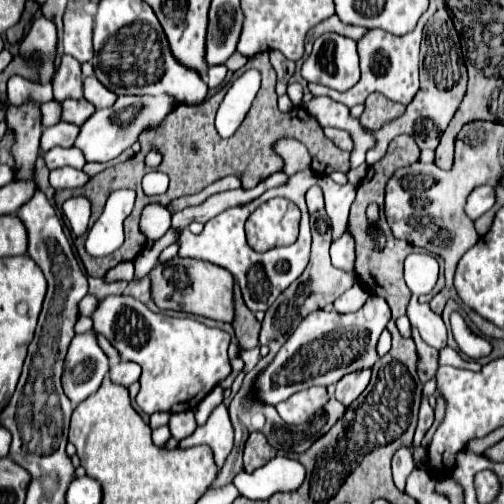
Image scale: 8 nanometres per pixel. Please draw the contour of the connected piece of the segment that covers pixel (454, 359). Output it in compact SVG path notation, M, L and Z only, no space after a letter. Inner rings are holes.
M450 347L440 351L440 365L450 365L450 367L458 367L458 369L470 369L470 371L480 371L482 369L482 365L478 361L464 359L464 357L460 357L460 353L456 353Z

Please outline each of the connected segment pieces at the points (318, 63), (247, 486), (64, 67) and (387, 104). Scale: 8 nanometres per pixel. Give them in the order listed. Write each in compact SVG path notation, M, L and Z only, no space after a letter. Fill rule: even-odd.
M338 33L320 35L314 41L314 51L302 65L302 77L336 91L348 91L360 79L356 41Z
M277 456L254 473L238 473L234 477L234 485L244 497L267 499L276 492L298 489L305 475L305 468L297 460Z
M64 55L60 71L56 73L54 81L54 99L56 101L66 101L66 99L82 99L82 73L80 73L80 63Z
M372 93L366 99L366 109L360 115L360 123L364 127L370 129L378 129L382 125L386 125L388 121L394 121L398 117L402 117L402 111L406 111L404 105L398 105L394 101L390 101L388 97L384 97L382 93Z

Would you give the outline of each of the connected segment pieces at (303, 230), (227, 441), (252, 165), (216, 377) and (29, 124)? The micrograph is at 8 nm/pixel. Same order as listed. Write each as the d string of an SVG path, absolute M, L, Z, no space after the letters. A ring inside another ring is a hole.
M304 169L296 175L290 177L290 181L282 187L276 187L276 189L270 189L266 191L262 197L246 203L246 205L238 205L238 207L230 207L222 213L218 213L216 217L212 217L206 225L204 225L204 231L200 235L194 235L190 233L188 229L180 233L178 237L178 257L190 257L190 259L200 259L200 261L208 261L208 263L214 263L214 265L220 265L224 269L228 269L240 289L242 289L242 297L246 301L246 305L252 309L252 311L266 311L274 301L276 297L286 289L290 287L300 275L302 271L306 269L306 263L308 263L308 257L310 257L310 223L308 223L308 211L306 211L306 191L316 185L318 177L312 169ZM274 197L284 197L284 199L290 199L294 201L300 211L302 211L302 221L300 221L300 235L298 239L288 245L288 247L276 247L272 251L266 251L266 253L256 253L250 249L250 245L246 243L246 235L244 235L244 223L246 219L254 213L254 209L258 205L262 205L264 201L268 199L274 199Z
M224 403L210 413L204 427L196 429L190 437L182 439L178 443L178 447L186 449L186 447L202 445L202 443L206 443L214 449L216 465L218 465L218 469L222 469L226 463L226 457L232 453L232 447L234 447L234 427L232 427L232 421L228 415L228 407Z
M258 53L254 57L248 59L248 63L240 69L246 71L246 69L258 69L262 73L262 87L244 119L244 123L240 125L240 129L230 137L230 139L222 139L216 129L214 129L214 115L216 115L216 109L218 105L222 103L224 95L226 95L226 89L228 85L224 85L218 93L214 93L212 97L208 97L202 105L184 105L180 103L166 119L162 125L158 127L146 129L140 135L140 145L142 145L142 151L136 153L132 159L128 159L126 163L120 163L120 165L114 165L110 169L104 169L102 173L94 175L90 179L88 185L80 187L80 189L62 189L62 191L56 191L54 193L54 201L56 201L56 207L60 209L62 203L70 197L86 197L90 199L92 203L92 217L90 217L90 223L94 223L102 209L104 209L104 201L108 199L108 195L116 189L134 189L136 191L136 203L134 203L134 209L130 213L130 217L126 217L124 221L124 233L126 233L126 241L124 245L114 251L112 255L108 257L88 257L86 249L84 249L84 243L80 243L80 239L74 239L74 245L76 245L76 251L86 267L86 273L92 275L92 277L104 277L108 269L116 267L118 263L122 261L132 261L142 249L144 249L144 235L138 227L138 219L142 217L142 209L150 203L158 203L162 207L168 207L174 199L178 197L184 197L184 195L194 195L198 191L202 191L204 187L208 187L210 183L226 177L226 175L236 175L240 181L242 181L242 187L246 189L252 189L256 187L262 179L270 177L272 173L278 173L284 169L284 161L272 151L272 143L280 137L296 137L308 147L310 155L312 155L312 169L318 173L318 175L330 175L334 171L342 171L346 173L348 171L348 151L342 151L340 147L336 147L324 133L322 133L322 127L320 123L316 121L316 117L310 117L306 109L300 109L300 107L294 107L292 111L288 113L282 113L276 105L276 91L274 91L274 83L276 83L276 73L274 73L274 67L270 65L270 57L268 53ZM148 151L158 151L162 155L162 163L156 167L158 171L166 173L170 177L170 187L164 195L158 195L158 197L146 197L142 187L140 187L140 181L142 177L150 171L150 167L144 163L144 153Z
M126 295L102 299L98 309L92 313L92 319L94 329L108 337L122 359L134 361L142 367L136 403L148 415L156 411L176 413L194 409L194 405L198 405L232 373L228 359L230 333L218 327L208 327L196 319L152 313L144 303Z
M26 103L22 107L10 105L6 109L6 123L14 129L16 143L12 147L16 159L16 179L34 177L34 161L40 147L42 123L36 103Z

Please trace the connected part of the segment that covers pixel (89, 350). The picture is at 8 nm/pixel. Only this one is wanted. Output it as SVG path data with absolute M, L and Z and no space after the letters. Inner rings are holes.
M90 329L86 333L74 335L68 355L64 361L62 387L72 405L76 407L86 397L90 397L102 383L108 373L108 357L100 349L96 331Z

